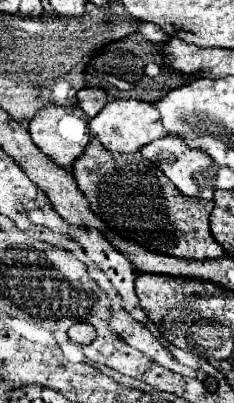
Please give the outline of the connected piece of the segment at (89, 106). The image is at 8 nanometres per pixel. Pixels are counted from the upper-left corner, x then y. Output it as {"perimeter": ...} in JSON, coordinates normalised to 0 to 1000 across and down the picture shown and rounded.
{"perimeter":[[[350,218],[325,233],[325,248],[376,293],[402,293],[436,273],[436,263],[462,253],[453,233],[427,228],[427,218]]]}

